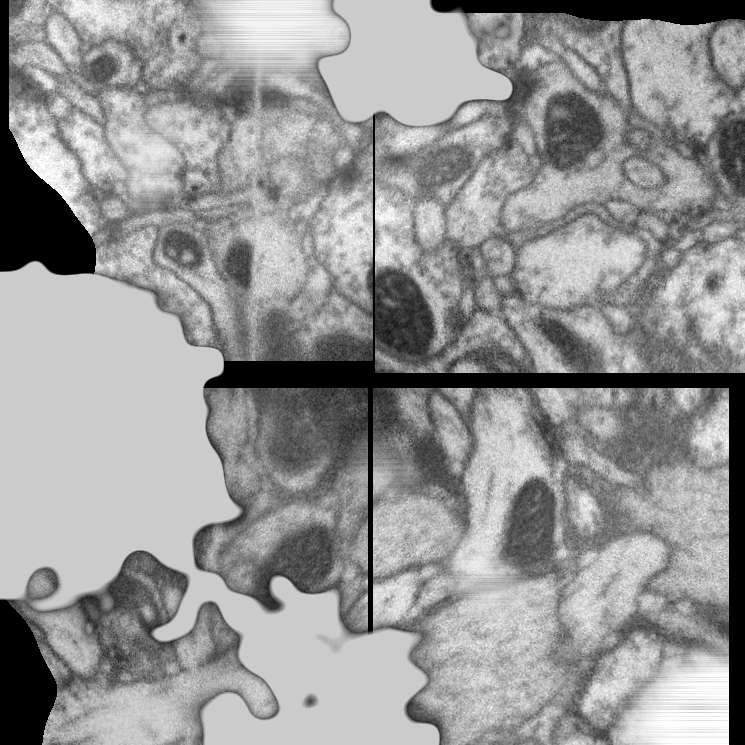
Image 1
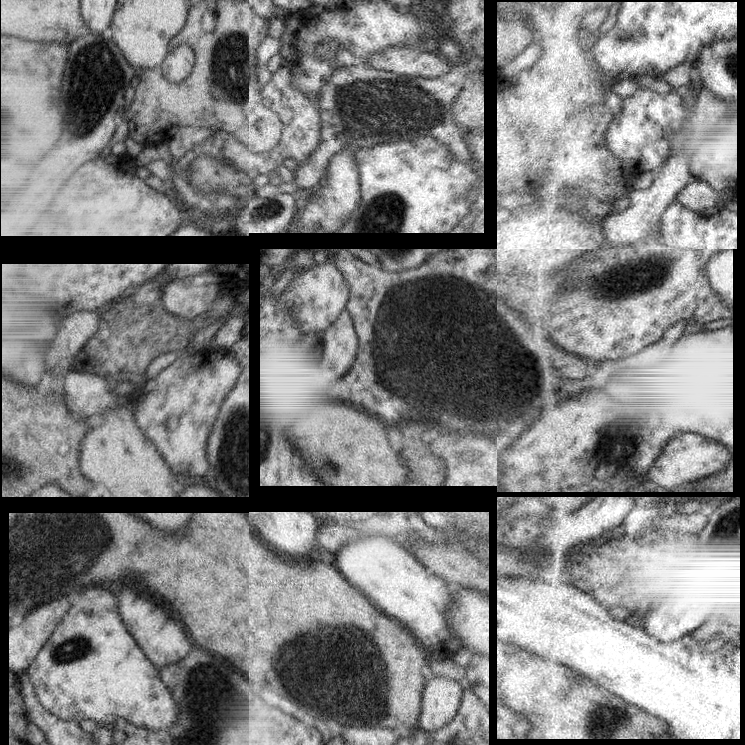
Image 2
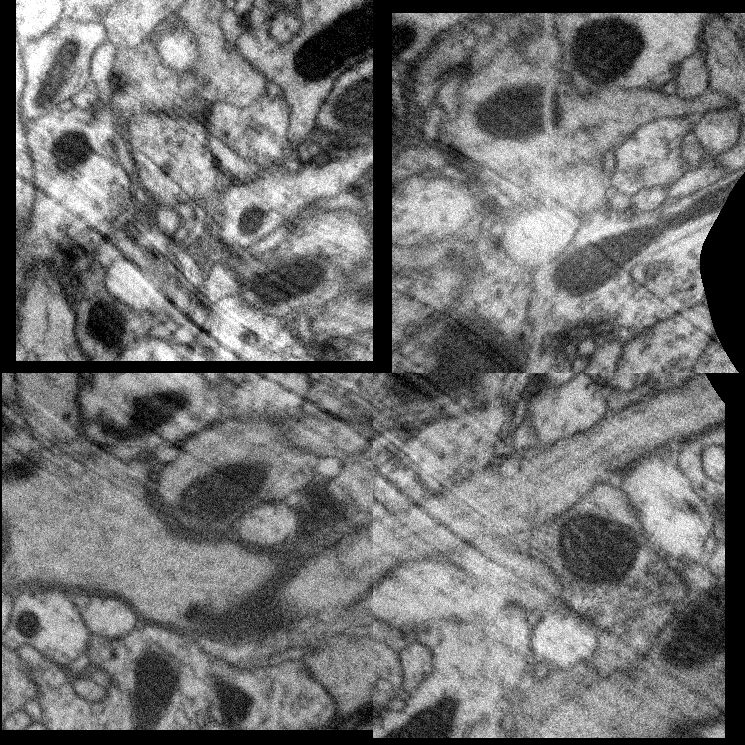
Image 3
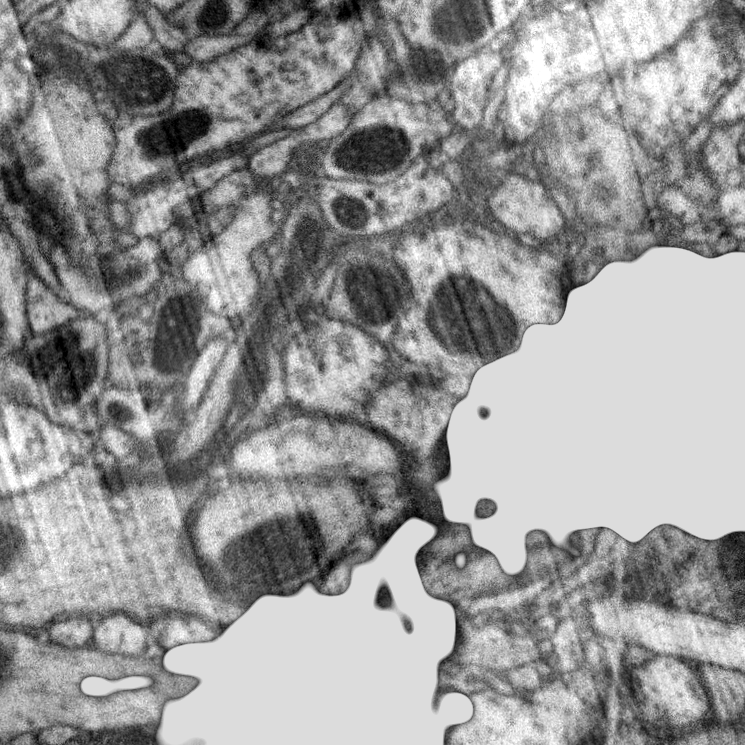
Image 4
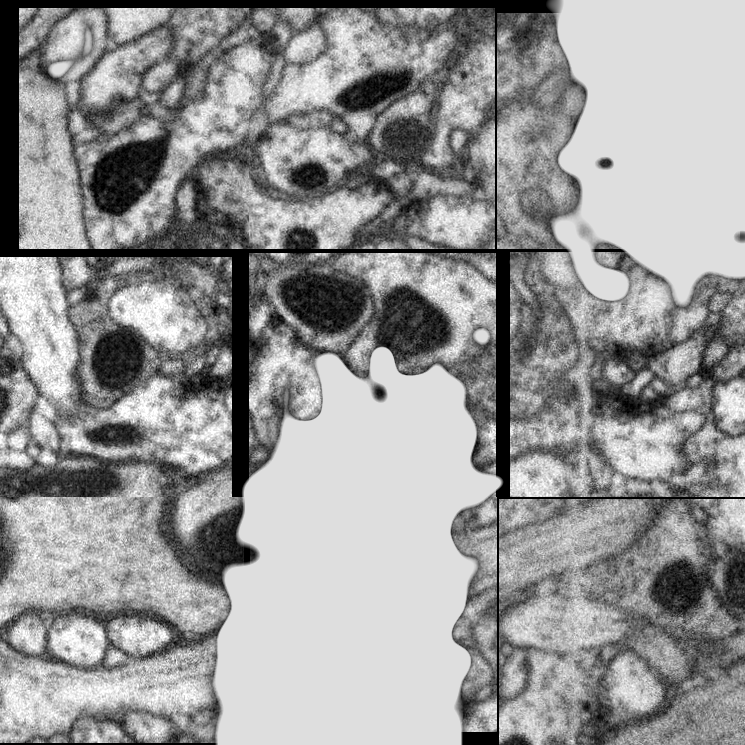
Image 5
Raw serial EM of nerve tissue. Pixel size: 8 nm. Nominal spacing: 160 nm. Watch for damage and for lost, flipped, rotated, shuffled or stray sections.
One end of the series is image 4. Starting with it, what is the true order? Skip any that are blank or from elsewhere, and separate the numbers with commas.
4, 5, 3, 2, 1

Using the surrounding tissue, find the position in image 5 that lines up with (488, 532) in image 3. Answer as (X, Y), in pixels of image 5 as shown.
(581, 560)

